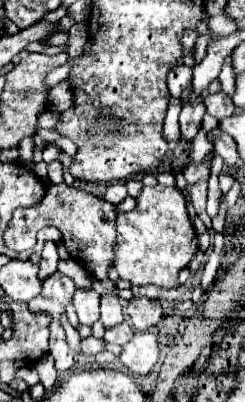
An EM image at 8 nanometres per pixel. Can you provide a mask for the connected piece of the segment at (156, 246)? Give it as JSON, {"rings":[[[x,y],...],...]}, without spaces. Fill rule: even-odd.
{"rings":[[[142,187],[136,197],[136,207],[130,213],[118,215],[114,267],[120,279],[132,285],[178,287],[178,271],[188,267],[198,251],[198,235],[186,211],[186,201],[178,187]]]}

